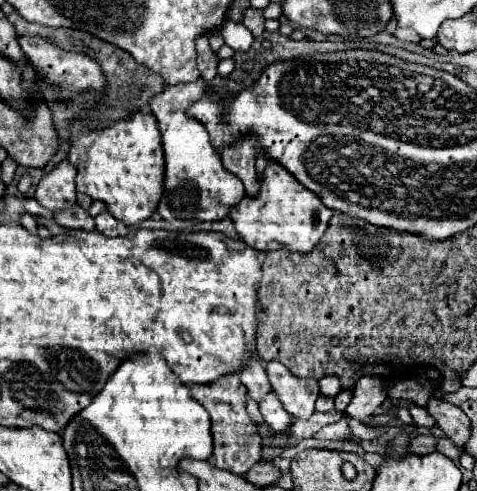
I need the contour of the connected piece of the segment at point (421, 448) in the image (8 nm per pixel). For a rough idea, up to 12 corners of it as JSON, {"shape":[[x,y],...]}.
{"shape":[[417,435],[411,441],[413,453],[435,451],[435,435]]}

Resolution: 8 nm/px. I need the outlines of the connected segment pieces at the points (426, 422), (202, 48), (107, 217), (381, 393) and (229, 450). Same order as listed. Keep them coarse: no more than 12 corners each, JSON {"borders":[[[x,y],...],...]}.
{"borders":[[[411,403],[407,409],[417,427],[433,427],[433,419],[423,407]],[[207,35],[195,41],[201,79],[217,75],[219,57],[209,47]],[[103,211],[95,217],[105,237],[119,235],[119,221]],[[363,377],[347,413],[361,423],[387,397],[383,377]],[[237,373],[189,385],[211,415],[213,463],[245,475],[261,437]]]}

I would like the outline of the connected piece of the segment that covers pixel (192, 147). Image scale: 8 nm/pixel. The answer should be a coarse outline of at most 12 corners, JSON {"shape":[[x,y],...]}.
{"shape":[[201,79],[149,101],[165,151],[157,213],[217,221],[245,195],[187,109]]}

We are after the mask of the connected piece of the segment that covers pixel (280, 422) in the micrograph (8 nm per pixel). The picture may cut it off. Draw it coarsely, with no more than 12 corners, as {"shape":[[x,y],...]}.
{"shape":[[275,391],[259,401],[263,419],[283,431],[291,423],[291,415],[277,401]]}

